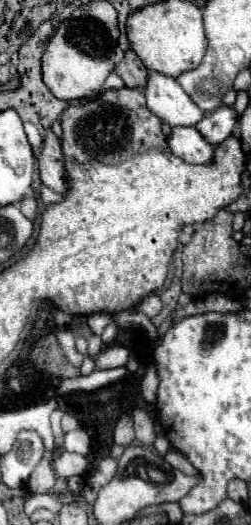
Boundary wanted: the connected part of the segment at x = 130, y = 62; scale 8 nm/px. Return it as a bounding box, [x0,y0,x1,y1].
[115,49,147,89]

